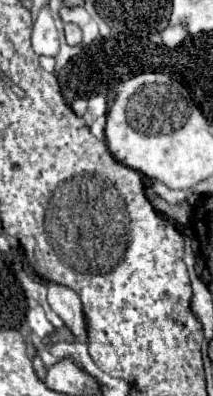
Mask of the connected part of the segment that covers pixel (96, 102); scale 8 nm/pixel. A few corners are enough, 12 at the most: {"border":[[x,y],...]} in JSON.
{"border":[[106,97],[88,99],[92,117],[106,115]]}

